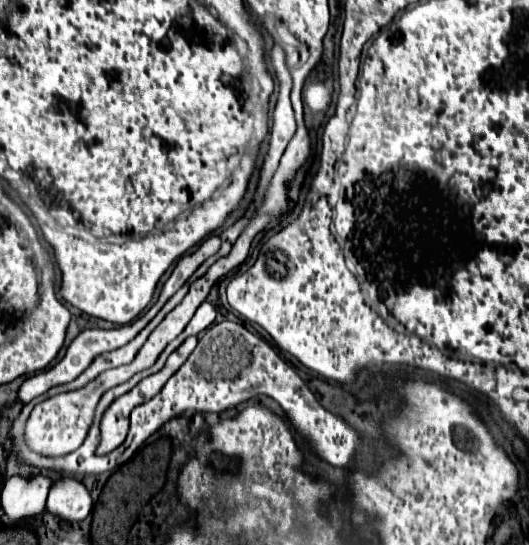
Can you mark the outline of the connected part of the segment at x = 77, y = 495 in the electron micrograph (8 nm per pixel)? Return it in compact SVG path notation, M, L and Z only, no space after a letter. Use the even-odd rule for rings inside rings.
M60 478L50 488L46 508L68 522L80 522L90 514L92 498L80 480Z

